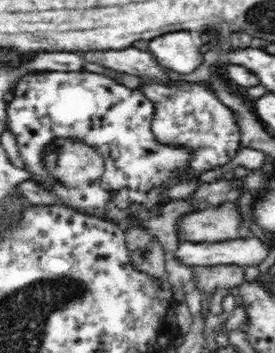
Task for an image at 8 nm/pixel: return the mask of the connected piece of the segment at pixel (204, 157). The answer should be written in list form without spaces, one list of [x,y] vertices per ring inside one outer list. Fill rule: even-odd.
[[[142,78],[138,90],[144,92],[148,100],[155,105],[154,119],[151,128],[154,138],[168,146],[188,146],[192,159],[188,161],[182,175],[176,175],[172,181],[175,185],[181,181],[200,180],[200,175],[216,166],[226,165],[242,147],[239,125],[232,115],[232,110],[202,85],[195,82],[183,82],[180,85],[158,83],[148,78]]]

